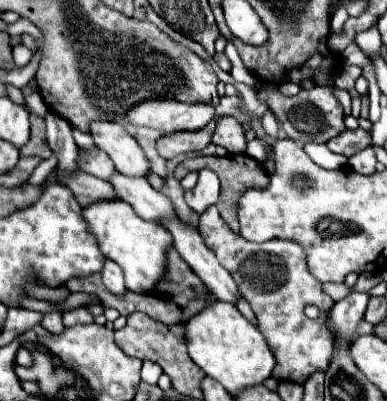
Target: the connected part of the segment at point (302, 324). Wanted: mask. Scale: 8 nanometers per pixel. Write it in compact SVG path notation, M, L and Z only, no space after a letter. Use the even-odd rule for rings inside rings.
M210 206L200 214L198 230L204 244L216 252L216 258L232 274L242 296L252 306L258 318L258 330L264 334L276 358L272 376L304 384L312 372L326 370L332 356L332 334L322 320L310 320L304 314L304 308L314 304L324 312L334 304L334 300L322 292L320 282L308 272L304 250L296 242L270 240L258 244L244 240L240 234L230 230L216 206Z

